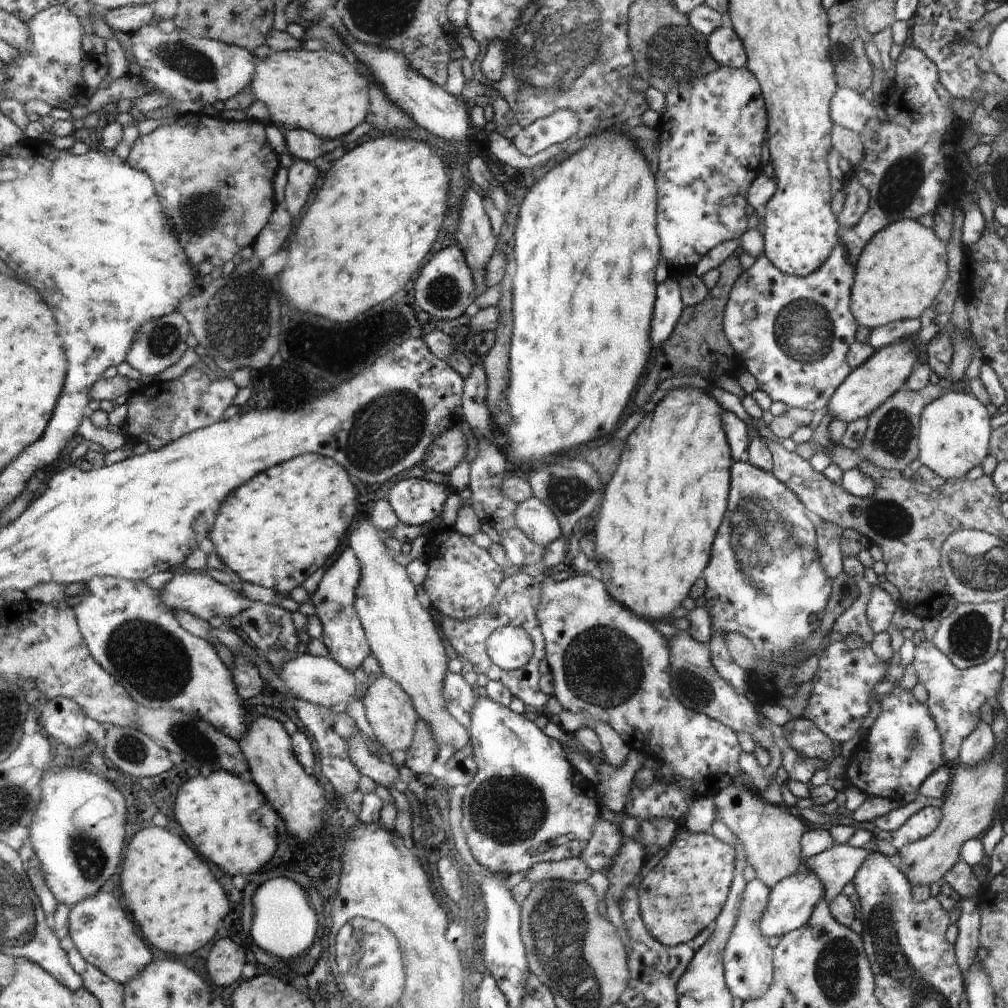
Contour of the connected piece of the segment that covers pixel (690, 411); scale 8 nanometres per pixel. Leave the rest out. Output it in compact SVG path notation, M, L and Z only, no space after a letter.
M685 386L669 391L658 402L658 406L655 406L650 414L646 414L640 420L636 430L632 430L630 436L627 436L616 472L611 476L602 492L599 515L594 527L596 534L594 560L602 572L602 581L606 584L607 592L621 605L650 623L672 618L671 612L680 607L683 600L688 598L688 591L692 588L692 584L706 570L711 560L712 543L714 543L720 523L727 512L727 498L731 488L730 464L732 464L732 458L730 458L731 448L728 448L729 440L723 424L724 409L715 398L712 398L710 390L706 392L704 389Z

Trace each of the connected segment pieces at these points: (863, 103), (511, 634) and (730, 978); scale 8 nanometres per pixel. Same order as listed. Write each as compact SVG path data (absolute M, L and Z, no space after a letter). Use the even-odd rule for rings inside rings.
M840 87L839 92L832 98L830 113L836 124L863 133L866 122L870 117L877 116L877 110L858 91Z
M518 626L498 627L486 639L485 645L490 660L507 671L522 668L533 653L533 642Z
M756 878L746 883L734 926L723 948L722 961L727 987L743 1002L763 997L774 980L774 949L768 945L769 938L764 936L759 927L770 894L771 889L763 880Z

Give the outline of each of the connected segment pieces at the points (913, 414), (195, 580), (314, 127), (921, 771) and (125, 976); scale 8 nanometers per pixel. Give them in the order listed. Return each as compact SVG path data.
M932 382L917 391L908 390L905 386L900 388L869 416L864 438L855 451L842 444L825 448L825 451L830 455L832 464L840 467L840 470L847 471L858 466L862 460L870 460L878 468L902 472L909 467L911 462L919 458L918 437L921 412L928 404L934 402L947 391L943 384L935 385Z
M180 573L163 586L160 594L161 601L173 611L192 613L208 621L216 615L224 619L229 616L236 616L245 610L251 601L242 594L240 588L238 589L238 591L234 591L232 588L220 584L211 575Z
M302 46L270 52L257 65L252 91L269 110L270 122L301 128L322 139L344 137L371 112L368 79L342 53L330 49L307 51Z
M896 683L890 694L879 696L877 700L880 702L880 713L868 729L862 750L855 752L854 757L849 760L844 779L867 796L894 798L894 801L900 802L900 798L904 798L904 794L918 793L920 786L936 770L947 765L943 752L943 737L927 704L916 700L911 690Z
M99 892L96 896L70 908L70 934L84 958L122 984L130 984L154 962L150 946L138 934L138 926L130 920L126 906L112 892Z

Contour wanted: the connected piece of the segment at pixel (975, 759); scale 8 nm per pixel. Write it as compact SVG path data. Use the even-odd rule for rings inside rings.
M985 721L978 722L970 736L964 740L962 750L959 751L957 764L969 767L989 757L997 745L990 727Z

